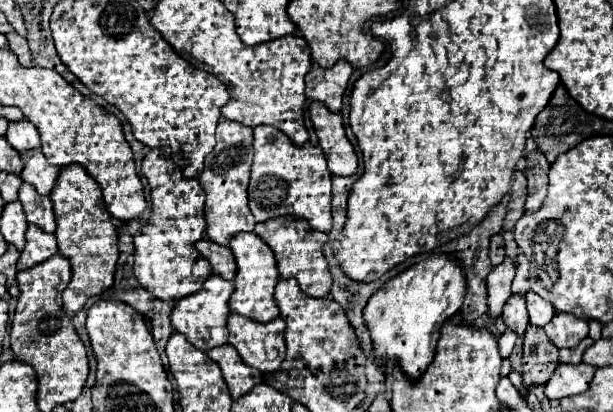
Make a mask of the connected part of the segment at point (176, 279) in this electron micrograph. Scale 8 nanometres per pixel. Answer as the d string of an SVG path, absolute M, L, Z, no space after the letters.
M153 148L141 166L151 186L153 212L145 228L135 236L135 264L133 272L139 284L155 298L165 302L179 302L183 296L197 292L203 280L211 276L211 264L195 252L195 242L205 234L205 192L197 178L185 178L181 168L173 162L169 148Z

